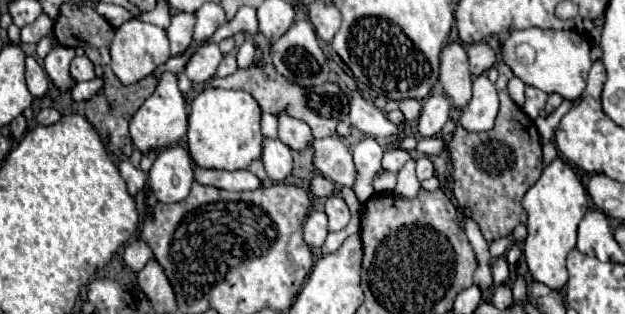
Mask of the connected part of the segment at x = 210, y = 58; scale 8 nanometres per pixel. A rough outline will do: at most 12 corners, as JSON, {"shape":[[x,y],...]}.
{"shape":[[203,44],[185,66],[191,82],[215,76],[223,54],[217,44]]}

